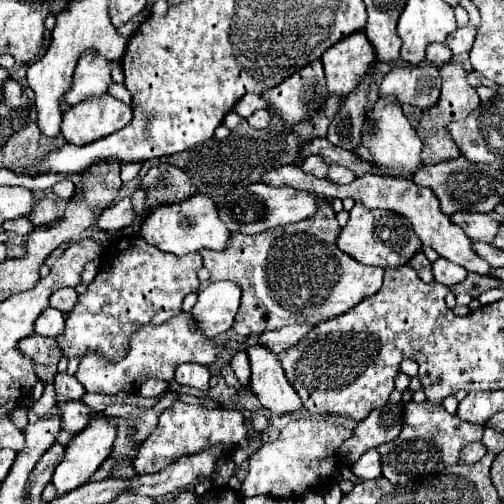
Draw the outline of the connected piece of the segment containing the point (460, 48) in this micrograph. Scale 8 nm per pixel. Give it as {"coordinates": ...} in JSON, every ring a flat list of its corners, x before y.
{"coordinates":[[464,26,464,28,456,30,456,32,452,32,444,40,444,44,452,50,454,56,458,56,458,54,464,54,464,52,470,52,470,48,474,44,474,38,476,38,476,30,472,26]]}

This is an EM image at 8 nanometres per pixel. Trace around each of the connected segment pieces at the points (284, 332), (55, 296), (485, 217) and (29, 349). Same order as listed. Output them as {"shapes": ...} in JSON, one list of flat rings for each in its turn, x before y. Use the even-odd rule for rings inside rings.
{"shapes":[[[294,324,294,326,284,326,280,330,262,332,260,338,258,338,258,344,268,346,268,350,272,350,274,354,280,354,282,350,288,350,290,346,294,346,308,330,312,330,312,326,308,326,308,324]],[[60,288,56,292,52,292,52,298,50,298,50,306,56,308,56,310,62,310,64,314,70,312,74,308,78,300,78,294,74,288]],[[452,214,450,218,454,224,458,224,470,240,480,240,480,242,492,242,500,222,494,220,490,214]],[[32,334,32,336,22,338,16,348,20,350,20,354,28,356,34,362,34,370,36,370,38,380,48,382,56,376,56,366,62,358,62,352,60,352,56,340]]]}

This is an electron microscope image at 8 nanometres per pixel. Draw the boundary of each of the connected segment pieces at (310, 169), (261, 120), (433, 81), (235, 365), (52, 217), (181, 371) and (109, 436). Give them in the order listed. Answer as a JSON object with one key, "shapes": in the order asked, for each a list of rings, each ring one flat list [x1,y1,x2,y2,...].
{"shapes":[[[310,156,302,162,302,170,306,174,314,174,318,178,326,178,326,172,328,172,328,164,320,158,320,156]],[[258,110,258,112,254,112,254,114,248,118,248,124,250,124,252,128,266,128,266,126,270,124,270,118,272,118,270,110]],[[434,64,394,66,380,84,380,96,394,94,400,104,432,108,440,98,440,74]],[[236,352,230,360,230,366,234,370,234,374,238,376,238,380,242,382,242,386,248,386,248,380,250,380,250,362,248,362,248,356,246,352]],[[40,198,36,202,36,206,32,208,32,214,26,216,34,226,42,226,42,224,54,224,58,220,58,212,56,212,56,204,50,198]],[[180,364,176,368,176,376,174,380,182,386,192,386,192,388,198,388,198,390,208,390,208,380,210,380,210,372,206,366,202,364]],[[92,414,88,426,80,434,74,434,70,438,70,442,66,444,66,456,56,466,52,482,54,482,56,490,58,490,58,496,68,494,72,488,82,486,92,476,92,472,98,470,100,462,104,462,104,458,110,456,114,440,116,440,116,424,110,422,110,418,106,418,104,414]]]}

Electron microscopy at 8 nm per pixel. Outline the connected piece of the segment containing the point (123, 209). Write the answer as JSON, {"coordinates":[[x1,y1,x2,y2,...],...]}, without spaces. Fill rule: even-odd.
{"coordinates":[[122,198,120,202,106,208,100,216,96,226,100,230,122,230,134,222,134,210,132,210,132,198]]}

